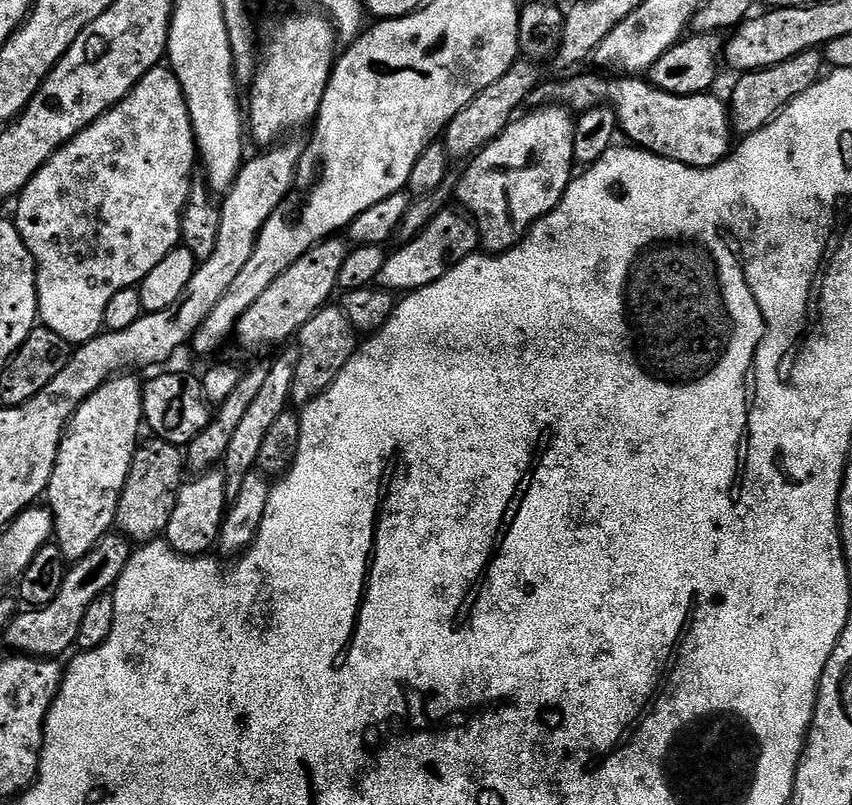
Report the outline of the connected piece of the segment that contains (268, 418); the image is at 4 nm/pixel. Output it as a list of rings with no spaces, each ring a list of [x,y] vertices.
[[[294,346],[285,347],[283,352],[267,369],[267,376],[264,385],[258,390],[257,397],[254,398],[245,417],[238,422],[238,427],[234,430],[234,435],[230,438],[226,454],[222,461],[222,471],[226,482],[226,496],[229,503],[234,498],[238,498],[239,491],[242,490],[243,479],[248,473],[255,471],[258,453],[262,450],[263,439],[266,438],[267,431],[279,414],[287,411],[288,403],[291,401],[292,386],[294,380],[294,370],[297,369],[297,358],[299,349]]]

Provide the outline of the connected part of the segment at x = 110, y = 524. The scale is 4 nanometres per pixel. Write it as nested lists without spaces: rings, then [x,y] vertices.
[[[117,374],[94,390],[94,394],[90,394],[90,398],[78,406],[60,440],[58,458],[48,483],[46,504],[52,510],[55,543],[59,544],[64,559],[69,562],[82,559],[103,536],[113,531],[118,502],[122,498],[122,490],[141,439],[140,428],[144,424],[144,389],[141,381],[136,381],[132,376],[135,375]]]

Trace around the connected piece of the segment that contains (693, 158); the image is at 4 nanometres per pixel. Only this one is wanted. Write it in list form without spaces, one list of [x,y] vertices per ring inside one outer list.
[[[596,74],[574,76],[567,81],[543,81],[528,96],[534,108],[561,106],[575,113],[608,105],[616,114],[619,127],[631,143],[663,160],[682,162],[691,168],[712,168],[723,162],[733,151],[734,129],[730,108],[713,94],[679,96],[658,90],[644,78],[606,80]]]

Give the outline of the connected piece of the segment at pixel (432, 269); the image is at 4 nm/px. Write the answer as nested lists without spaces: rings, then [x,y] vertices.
[[[452,211],[440,212],[422,234],[415,236],[408,244],[400,244],[397,252],[388,252],[388,261],[386,266],[382,266],[378,281],[379,287],[393,294],[416,292],[438,282],[438,278],[442,278],[459,260],[477,251],[478,229],[475,223],[463,211]]]

